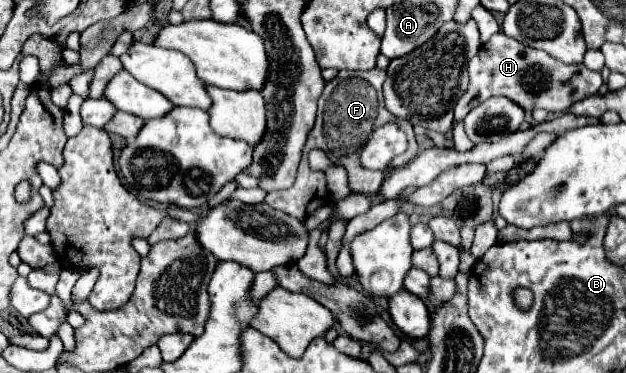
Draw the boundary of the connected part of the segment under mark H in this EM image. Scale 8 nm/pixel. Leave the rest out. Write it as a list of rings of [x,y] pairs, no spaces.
[[[498,32],[488,40],[478,54],[468,62],[470,84],[466,92],[458,98],[454,108],[454,118],[464,120],[464,116],[480,102],[492,96],[504,96],[520,104],[526,112],[544,108],[548,112],[566,112],[574,102],[592,96],[602,86],[600,72],[588,70],[584,64],[562,64],[544,50],[530,48],[518,40],[512,40],[504,32]]]

